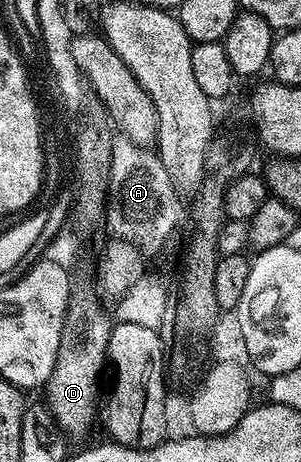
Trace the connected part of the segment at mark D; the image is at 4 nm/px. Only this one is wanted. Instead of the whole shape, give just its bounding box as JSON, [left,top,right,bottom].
[45,298,113,439]

